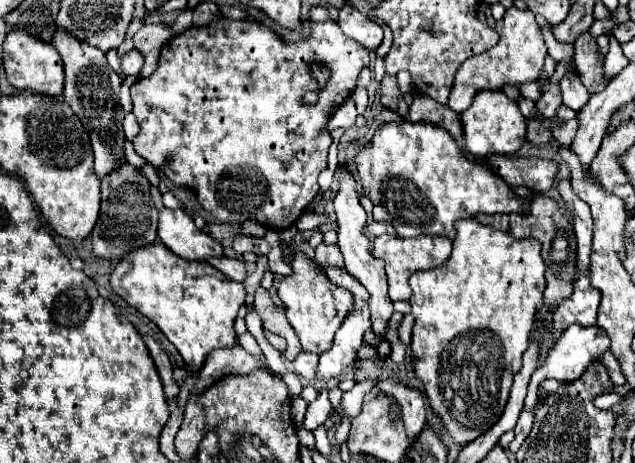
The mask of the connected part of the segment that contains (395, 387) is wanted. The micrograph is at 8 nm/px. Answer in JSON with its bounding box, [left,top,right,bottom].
[377,377,425,445]

